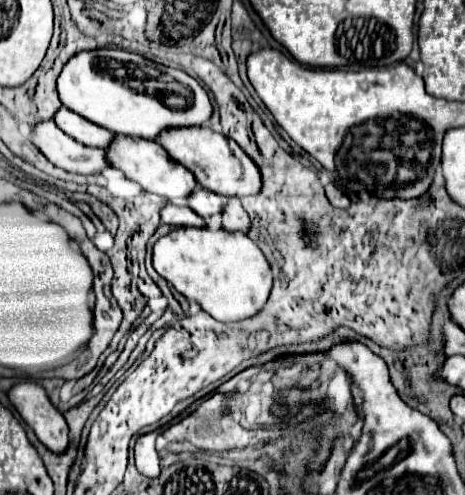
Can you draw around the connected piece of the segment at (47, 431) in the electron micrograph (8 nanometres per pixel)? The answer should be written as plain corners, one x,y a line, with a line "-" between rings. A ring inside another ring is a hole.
23,382
9,390
9,400
21,414
21,418
33,428
41,444
55,454
61,454
69,446
69,426
65,416
51,404
45,390
39,384

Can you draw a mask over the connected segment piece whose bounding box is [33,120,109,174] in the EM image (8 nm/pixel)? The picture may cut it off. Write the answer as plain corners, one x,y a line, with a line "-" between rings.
53,120
35,126
33,142
49,162
67,172
99,174
109,168
109,160
105,158
107,150
83,146
81,142
69,138
63,130
59,130

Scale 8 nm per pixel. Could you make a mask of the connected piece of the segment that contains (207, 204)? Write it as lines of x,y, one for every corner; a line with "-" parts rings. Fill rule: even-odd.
195,188
195,192
189,196
189,206
201,216
201,218
209,218
213,214
221,214
221,210
225,208
225,198
221,198
219,194
213,194
205,188

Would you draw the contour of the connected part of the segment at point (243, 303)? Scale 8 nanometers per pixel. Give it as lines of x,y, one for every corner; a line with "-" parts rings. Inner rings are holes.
175,228
155,242
153,268
167,282
171,282
177,292
181,292
187,300
191,298
193,302
197,302
207,314
211,314
211,318
219,322
241,322
261,312
265,308
265,302
269,300
273,286
271,268
257,244
245,234
229,234
225,230
211,232
209,228

